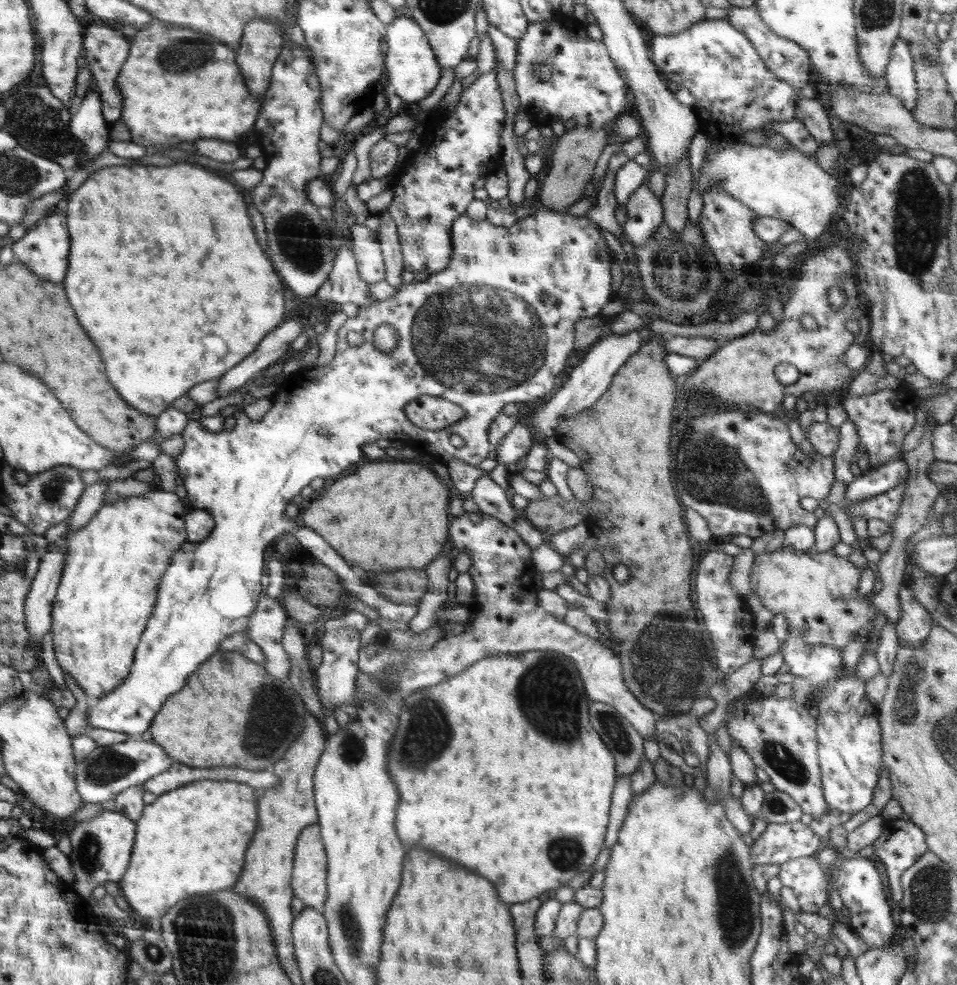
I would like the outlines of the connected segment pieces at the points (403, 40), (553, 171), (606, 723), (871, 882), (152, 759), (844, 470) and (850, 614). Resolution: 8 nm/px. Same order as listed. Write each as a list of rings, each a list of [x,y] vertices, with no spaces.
[[[399,12],[394,22],[388,26],[385,41],[386,46],[388,46],[385,55],[387,56],[386,74],[390,91],[407,103],[418,102],[418,100],[426,98],[438,84],[441,66],[434,49],[430,48],[431,43],[423,32],[422,26],[410,17],[406,18],[406,12]]]
[[[577,126],[566,131],[551,146],[552,164],[542,187],[538,188],[535,202],[543,204],[550,211],[566,213],[567,208],[581,200],[589,190],[595,167],[603,148],[608,144],[610,129],[603,126],[599,130]]]
[[[589,703],[589,721],[615,760],[616,776],[631,776],[644,754],[642,735],[611,704]]]
[[[841,857],[835,870],[834,885],[838,889],[843,906],[850,911],[849,926],[856,934],[860,935],[869,948],[880,948],[893,944],[893,938],[898,933],[880,880],[878,863],[872,857]]]
[[[130,736],[124,742],[111,744],[108,746],[98,745],[82,762],[76,763],[75,779],[78,781],[75,785],[79,789],[80,796],[86,803],[103,803],[106,800],[112,800],[123,790],[136,784],[144,784],[146,780],[166,772],[174,760],[164,752],[163,748],[154,741],[144,741],[140,737]]]
[[[847,419],[838,428],[838,447],[833,454],[834,468],[833,480],[850,484],[855,479],[854,474],[850,471],[852,456],[858,452],[857,447],[860,444],[858,439],[858,429],[856,423]]]
[[[784,546],[755,557],[750,586],[768,610],[786,618],[792,636],[808,644],[831,645],[842,650],[876,616],[873,602],[859,594],[860,579],[861,571],[846,557],[834,552],[799,552]]]

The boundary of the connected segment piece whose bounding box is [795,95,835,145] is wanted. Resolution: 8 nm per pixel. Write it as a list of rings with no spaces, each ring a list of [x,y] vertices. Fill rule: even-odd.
[[[799,95],[799,98],[797,98],[795,118],[805,124],[806,130],[808,130],[814,140],[817,140],[819,145],[834,141],[835,137],[832,129],[830,129],[828,115],[822,104],[816,101],[815,98],[808,99]]]

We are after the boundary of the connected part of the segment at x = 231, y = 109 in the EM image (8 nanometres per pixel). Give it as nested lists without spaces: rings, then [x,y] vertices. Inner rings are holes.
[[[154,20],[133,37],[136,48],[131,48],[128,68],[124,76],[118,76],[118,87],[128,100],[128,112],[124,112],[124,124],[129,128],[132,140],[142,146],[172,146],[178,142],[194,142],[200,138],[236,140],[254,128],[262,110],[262,98],[252,95],[239,65],[236,54],[216,38],[198,34],[196,30],[172,26],[172,23]]]

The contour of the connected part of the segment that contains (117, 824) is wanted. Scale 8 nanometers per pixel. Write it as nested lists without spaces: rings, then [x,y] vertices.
[[[108,811],[97,814],[92,820],[80,822],[69,833],[72,853],[68,856],[74,871],[76,892],[88,902],[93,900],[92,891],[107,882],[119,883],[130,865],[134,846],[136,822],[122,812]]]

